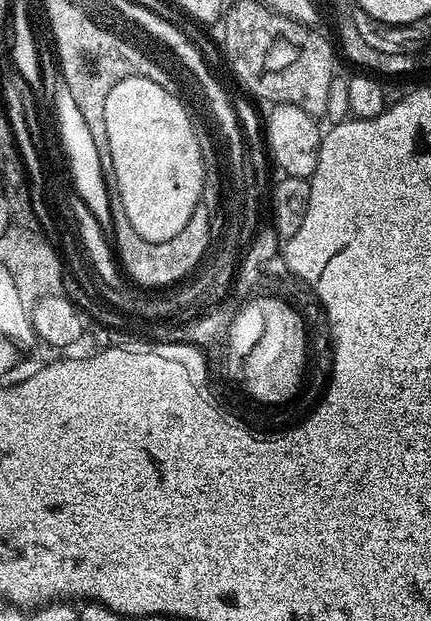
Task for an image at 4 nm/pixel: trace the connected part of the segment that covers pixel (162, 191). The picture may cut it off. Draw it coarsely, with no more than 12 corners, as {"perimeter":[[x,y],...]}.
{"perimeter":[[147,76],[108,90],[112,180],[140,238],[202,200],[182,108]]}

